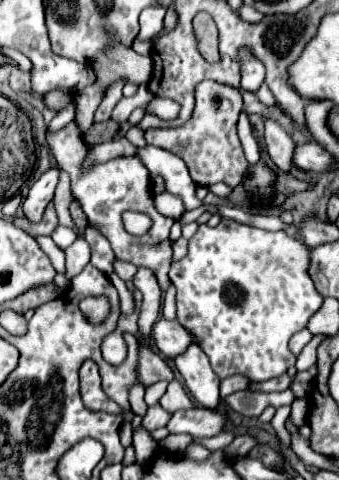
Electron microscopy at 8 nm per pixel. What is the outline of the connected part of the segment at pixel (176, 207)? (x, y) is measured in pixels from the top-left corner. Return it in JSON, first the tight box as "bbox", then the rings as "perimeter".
{"bbox":[155,192,185,219],"perimeter":[[[169,192],[155,194],[155,208],[161,214],[175,219],[179,219],[181,214],[185,212],[185,206],[183,206],[181,198],[179,196],[173,196]]]}

